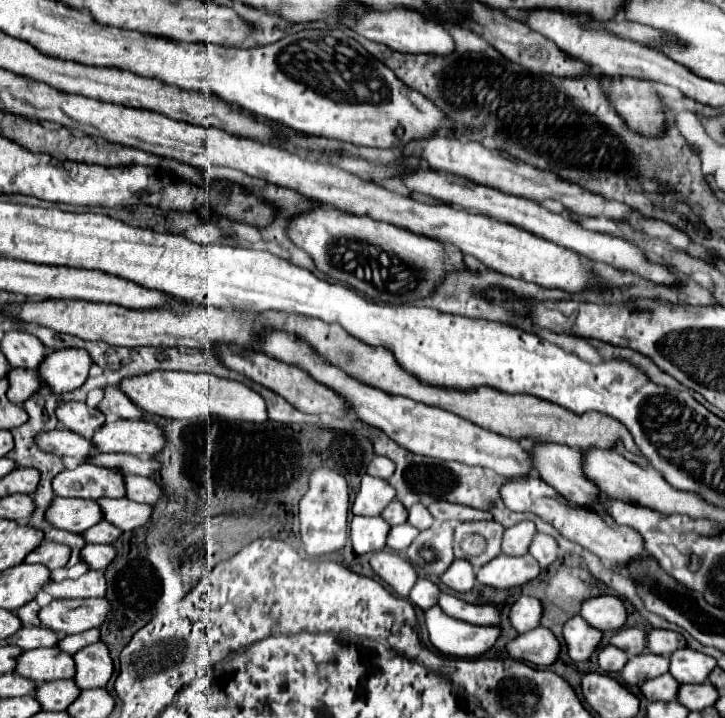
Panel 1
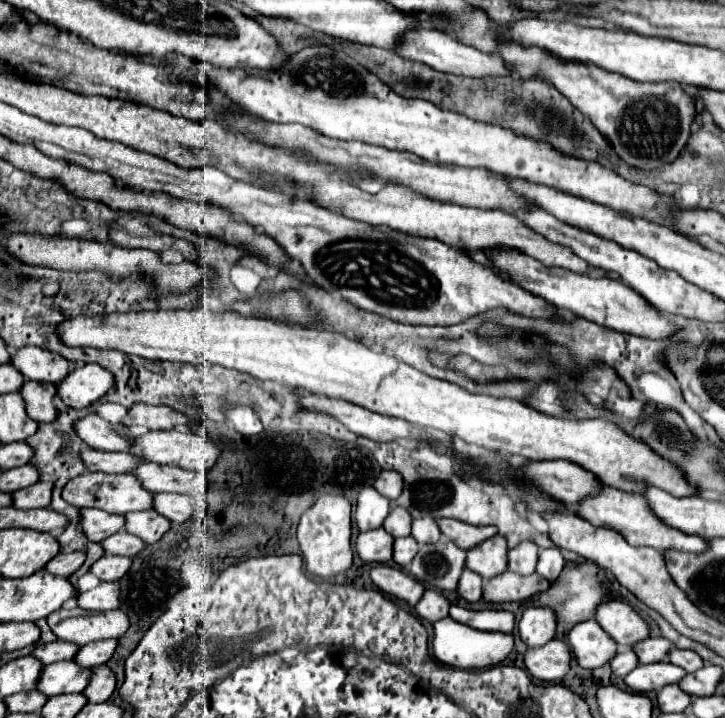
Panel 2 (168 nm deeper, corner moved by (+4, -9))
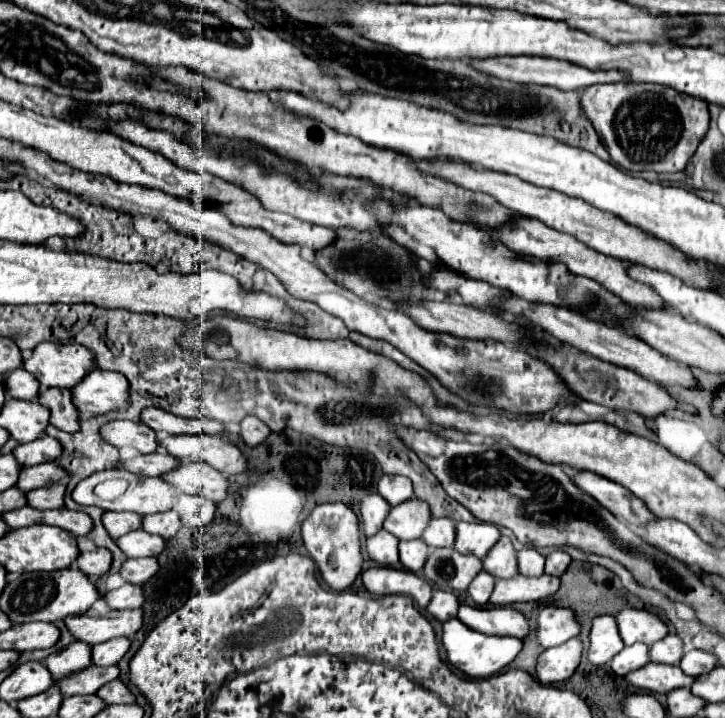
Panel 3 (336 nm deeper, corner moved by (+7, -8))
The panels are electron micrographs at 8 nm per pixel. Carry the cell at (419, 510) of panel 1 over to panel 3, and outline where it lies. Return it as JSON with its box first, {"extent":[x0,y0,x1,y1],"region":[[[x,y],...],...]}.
{"extent":[422,517,456,549],"region":[[[442,517],[442,519],[432,519],[428,529],[422,535],[424,543],[432,549],[438,547],[454,547],[456,541],[456,521]]]}

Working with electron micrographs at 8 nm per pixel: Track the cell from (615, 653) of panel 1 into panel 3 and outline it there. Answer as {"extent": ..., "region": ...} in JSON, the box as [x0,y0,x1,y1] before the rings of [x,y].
{"extent":[610,643,648,675],"region":[[[634,643],[630,647],[624,647],[610,663],[612,671],[616,675],[628,675],[628,671],[634,671],[634,669],[640,669],[648,663],[648,645],[644,643]]]}

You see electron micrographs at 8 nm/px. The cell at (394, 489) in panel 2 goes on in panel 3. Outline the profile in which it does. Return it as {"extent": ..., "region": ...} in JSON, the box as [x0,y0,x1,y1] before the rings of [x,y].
{"extent":[378,475,414,507],"region":[[[384,475],[378,483],[378,491],[392,507],[414,497],[412,481],[408,477],[402,477],[402,475]]]}

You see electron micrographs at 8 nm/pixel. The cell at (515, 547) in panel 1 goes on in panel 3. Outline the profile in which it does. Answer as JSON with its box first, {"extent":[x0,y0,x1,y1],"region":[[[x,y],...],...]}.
{"extent":[518,547,544,577],"region":[[[524,547],[518,551],[518,567],[526,577],[540,577],[544,573],[544,555],[540,555],[536,549]]]}

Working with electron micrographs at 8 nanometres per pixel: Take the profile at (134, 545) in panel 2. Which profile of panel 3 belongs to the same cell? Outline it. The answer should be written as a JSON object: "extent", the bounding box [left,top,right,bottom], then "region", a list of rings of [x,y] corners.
{"extent":[116,529,166,557],"region":[[[144,529],[130,531],[124,537],[116,539],[116,543],[128,557],[160,555],[164,551],[164,547],[166,547],[166,541],[162,541],[160,535],[150,535]]]}

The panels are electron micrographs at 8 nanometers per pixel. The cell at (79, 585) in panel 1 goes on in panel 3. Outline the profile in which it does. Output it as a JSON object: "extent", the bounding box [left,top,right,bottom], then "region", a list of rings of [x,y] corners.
{"extent":[106,583,144,609],"region":[[[126,583],[116,591],[108,591],[106,601],[112,609],[140,609],[144,605],[144,589]]]}

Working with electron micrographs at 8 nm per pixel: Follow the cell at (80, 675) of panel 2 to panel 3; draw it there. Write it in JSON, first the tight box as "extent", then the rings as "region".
{"extent":[58,665,120,697],"region":[[[90,665],[88,669],[64,679],[58,687],[60,687],[64,697],[70,697],[70,695],[94,695],[100,687],[104,687],[106,683],[110,683],[110,681],[114,681],[118,677],[120,677],[118,667]]]}

